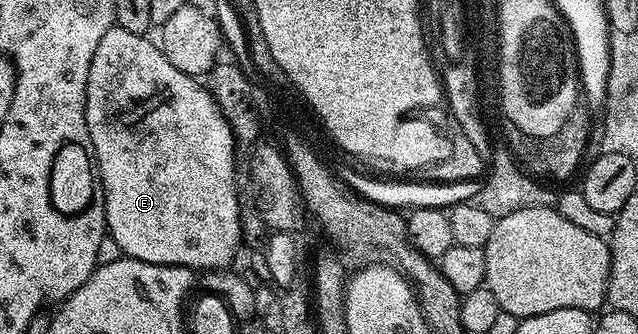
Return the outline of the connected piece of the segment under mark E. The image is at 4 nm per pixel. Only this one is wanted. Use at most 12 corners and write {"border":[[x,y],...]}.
{"border":[[112,27],[85,87],[130,260],[230,267],[235,137],[208,87]]}

